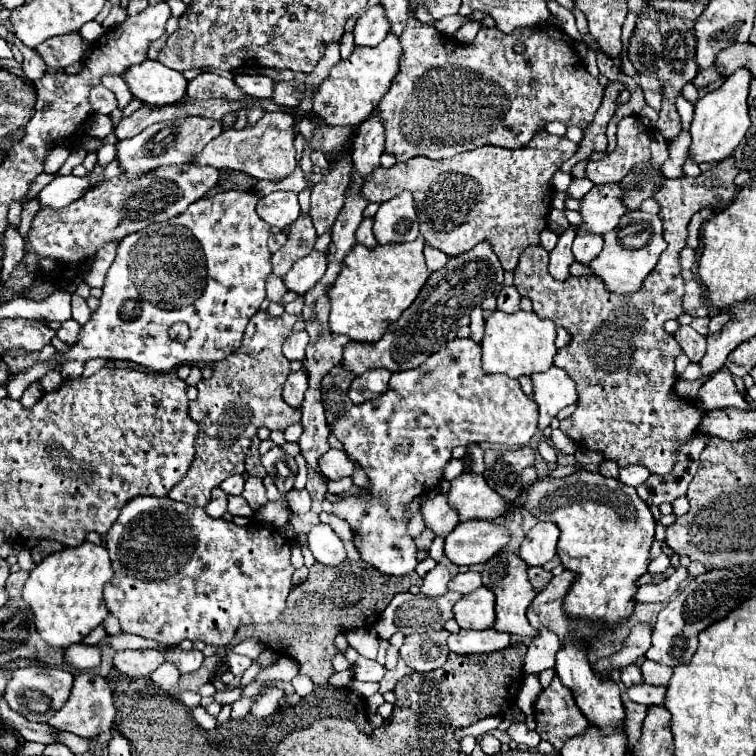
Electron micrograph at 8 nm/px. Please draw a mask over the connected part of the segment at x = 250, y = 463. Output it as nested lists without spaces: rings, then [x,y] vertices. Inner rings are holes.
[[[253,437],[251,441],[251,447],[249,447],[249,453],[245,457],[245,469],[249,475],[259,475],[259,477],[265,477],[265,467],[261,465],[261,453],[259,453],[259,437]]]

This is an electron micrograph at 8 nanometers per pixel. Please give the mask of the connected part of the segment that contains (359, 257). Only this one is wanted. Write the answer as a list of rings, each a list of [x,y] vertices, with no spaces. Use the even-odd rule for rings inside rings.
[[[421,235],[411,243],[377,245],[373,249],[357,243],[345,257],[341,273],[327,291],[331,303],[331,331],[347,335],[353,341],[377,341],[385,325],[389,325],[389,321],[397,321],[397,317],[415,301],[429,277],[423,247],[425,241]]]

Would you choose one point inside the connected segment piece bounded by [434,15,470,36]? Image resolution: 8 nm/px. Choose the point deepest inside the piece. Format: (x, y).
(448, 26)

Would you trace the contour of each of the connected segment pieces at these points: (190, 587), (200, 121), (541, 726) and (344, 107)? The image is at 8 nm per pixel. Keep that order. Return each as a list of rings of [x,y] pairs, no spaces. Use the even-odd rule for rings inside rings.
[[[135,497],[127,501],[105,535],[115,577],[105,585],[105,603],[121,621],[125,633],[179,645],[185,639],[205,641],[225,647],[233,641],[241,625],[273,623],[283,611],[295,567],[291,565],[291,547],[273,525],[257,523],[239,527],[223,517],[215,519],[203,507],[185,505],[169,497]]]
[[[185,117],[185,119],[175,119],[175,121],[161,121],[155,125],[149,125],[143,133],[123,139],[117,143],[117,159],[123,167],[123,173],[127,177],[135,177],[141,173],[147,173],[149,169],[157,169],[163,165],[173,165],[173,163],[191,163],[203,147],[219,137],[223,131],[219,119],[205,119],[205,117]]]
[[[557,675],[537,697],[533,711],[537,733],[541,739],[553,743],[555,751],[559,751],[569,737],[575,737],[589,727],[589,719],[585,719],[583,711],[577,707],[571,689],[565,687]]]
[[[387,33],[387,37],[377,47],[355,47],[351,57],[345,61],[339,61],[329,77],[321,83],[317,93],[313,93],[313,113],[321,121],[329,125],[349,125],[357,127],[369,113],[375,111],[381,97],[387,93],[393,77],[399,71],[399,59],[401,59],[401,43],[399,35]]]

